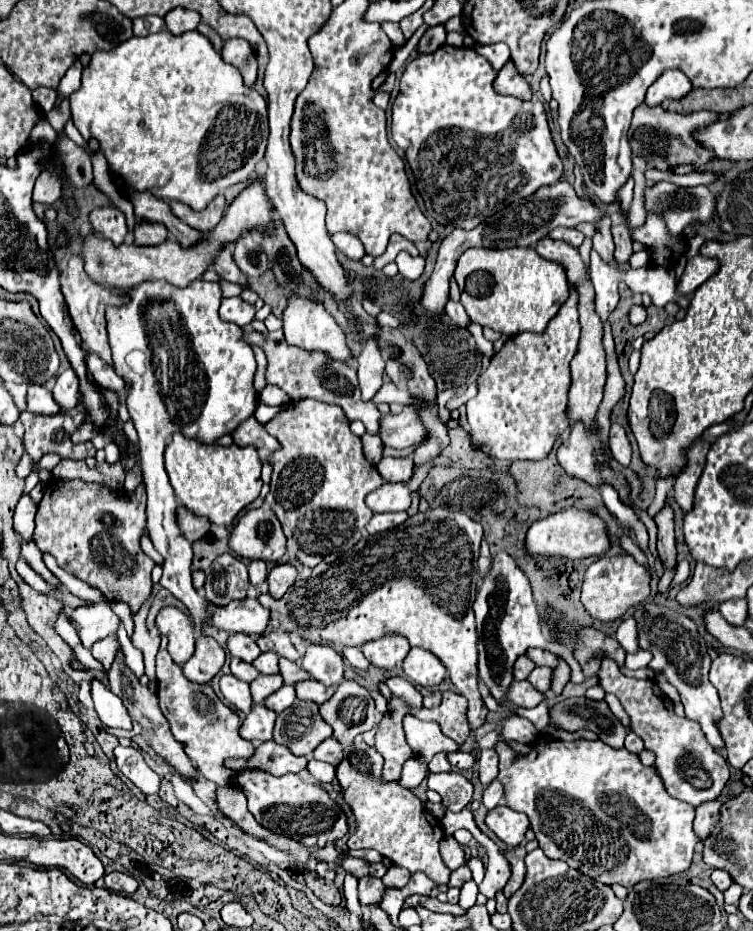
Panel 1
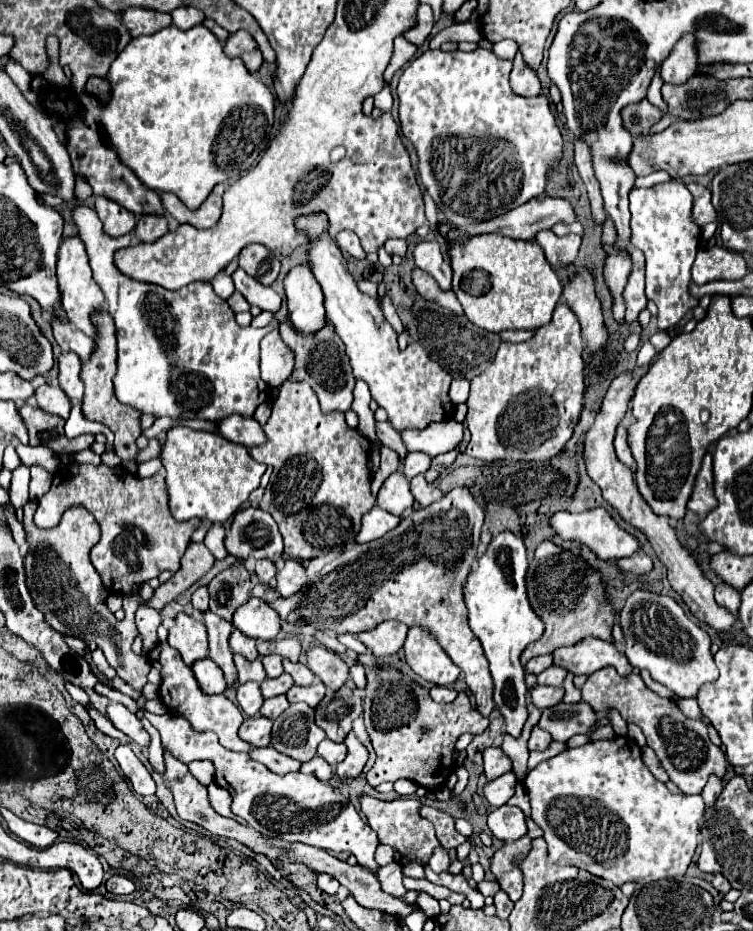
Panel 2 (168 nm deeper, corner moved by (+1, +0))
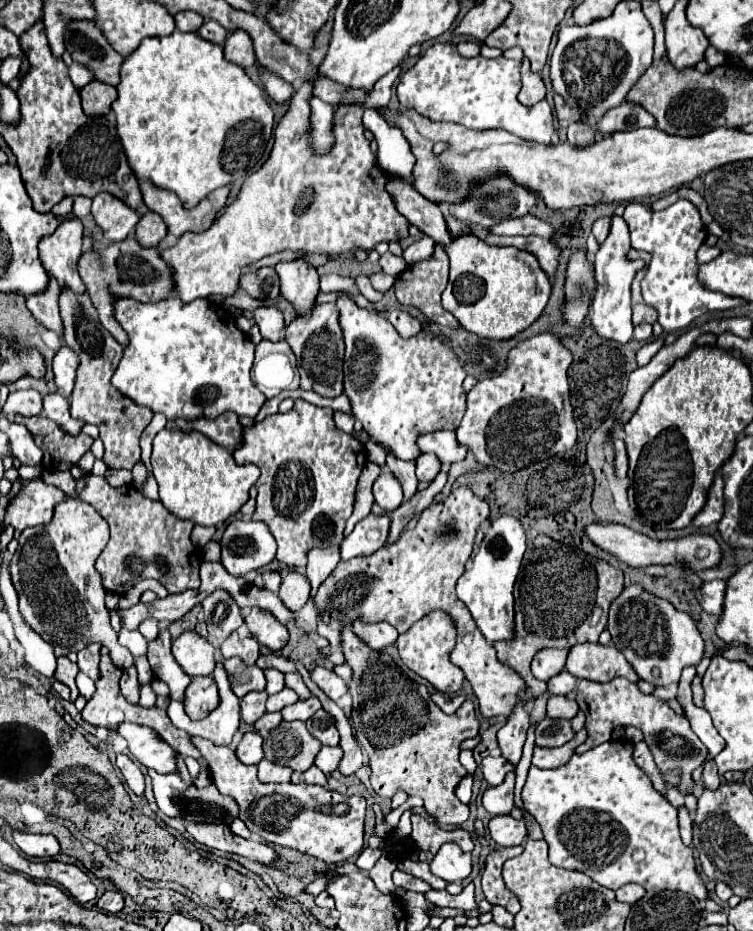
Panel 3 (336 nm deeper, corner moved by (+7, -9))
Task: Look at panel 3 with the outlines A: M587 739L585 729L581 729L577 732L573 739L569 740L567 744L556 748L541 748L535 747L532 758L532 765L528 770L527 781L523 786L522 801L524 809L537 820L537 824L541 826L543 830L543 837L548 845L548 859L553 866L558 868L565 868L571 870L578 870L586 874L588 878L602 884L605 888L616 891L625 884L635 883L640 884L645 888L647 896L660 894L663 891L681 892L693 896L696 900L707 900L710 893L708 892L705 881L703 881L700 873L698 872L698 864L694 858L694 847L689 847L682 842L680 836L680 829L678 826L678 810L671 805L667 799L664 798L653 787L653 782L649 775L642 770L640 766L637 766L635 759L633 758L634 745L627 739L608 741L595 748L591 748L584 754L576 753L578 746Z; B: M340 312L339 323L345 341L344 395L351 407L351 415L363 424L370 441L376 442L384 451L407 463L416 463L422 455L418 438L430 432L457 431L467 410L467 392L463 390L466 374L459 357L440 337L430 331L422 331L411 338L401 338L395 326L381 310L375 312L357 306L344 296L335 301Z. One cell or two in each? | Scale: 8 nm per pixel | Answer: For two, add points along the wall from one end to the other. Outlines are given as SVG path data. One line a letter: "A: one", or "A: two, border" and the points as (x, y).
A: two, border (575, 752), (565, 764), (558, 767), (542, 768), (531, 765)
B: one

